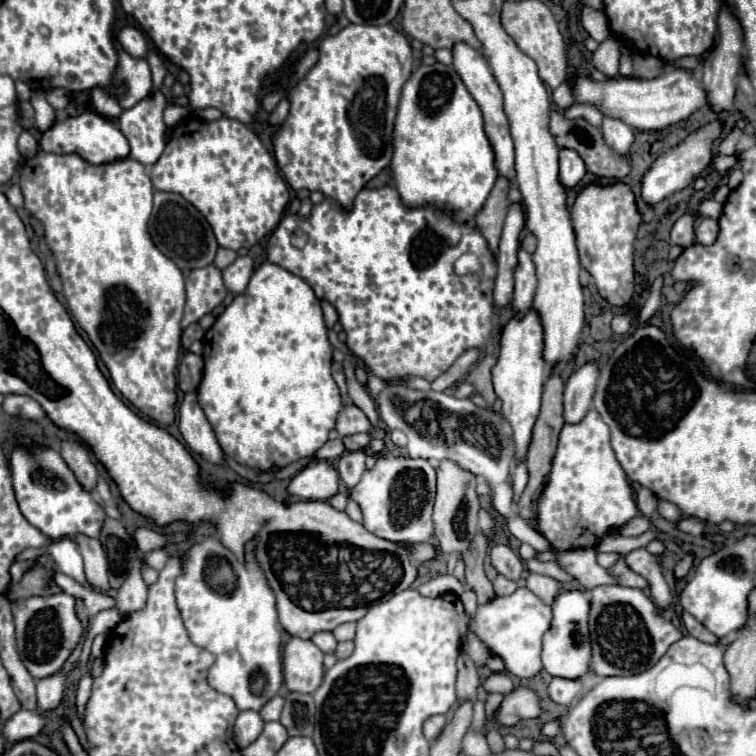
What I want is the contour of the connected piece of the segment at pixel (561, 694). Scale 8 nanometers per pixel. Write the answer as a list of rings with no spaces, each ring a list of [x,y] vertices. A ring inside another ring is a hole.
[[[553,677],[548,686],[550,699],[562,706],[568,706],[580,692],[582,692],[580,680],[560,680],[560,678]]]

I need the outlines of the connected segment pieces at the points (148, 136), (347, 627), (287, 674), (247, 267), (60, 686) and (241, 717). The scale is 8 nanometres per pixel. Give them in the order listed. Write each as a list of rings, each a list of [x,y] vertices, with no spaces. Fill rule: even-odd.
[[[152,92],[134,108],[124,110],[122,122],[118,118],[118,128],[130,142],[130,156],[142,164],[156,164],[166,148],[166,124],[162,120],[164,106],[166,98],[160,92]]]
[[[346,622],[346,624],[340,624],[334,632],[334,638],[338,642],[344,642],[344,640],[354,640],[354,634],[356,634],[356,624],[354,622]]]
[[[290,638],[284,646],[284,682],[290,692],[312,694],[324,676],[324,654],[310,642]]]
[[[238,256],[228,268],[222,270],[222,280],[224,280],[224,286],[232,292],[232,294],[240,294],[246,286],[248,286],[248,280],[252,276],[252,268],[254,262],[250,256]]]
[[[60,670],[48,678],[36,680],[36,694],[38,694],[38,706],[44,710],[52,710],[60,704],[64,694],[64,682],[66,674]]]
[[[244,710],[238,714],[234,724],[234,738],[240,748],[252,744],[264,728],[264,720],[260,720],[260,714],[254,710]]]

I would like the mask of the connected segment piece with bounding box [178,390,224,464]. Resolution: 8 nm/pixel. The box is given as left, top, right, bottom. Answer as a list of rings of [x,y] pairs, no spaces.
[[[196,390],[186,392],[182,402],[180,402],[178,428],[180,428],[180,434],[182,434],[182,438],[190,450],[198,452],[204,460],[208,460],[212,464],[224,462],[222,460],[222,448],[216,440],[216,434],[214,434],[208,418],[204,416],[204,412],[198,404]]]

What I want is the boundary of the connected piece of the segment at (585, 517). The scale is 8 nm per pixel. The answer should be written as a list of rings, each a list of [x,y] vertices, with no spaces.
[[[590,408],[578,424],[562,426],[548,482],[536,502],[536,516],[528,520],[550,544],[550,550],[536,552],[536,560],[558,562],[558,558],[570,550],[594,548],[600,538],[622,528],[636,514],[638,508],[632,486],[610,446],[610,428],[600,414]]]

